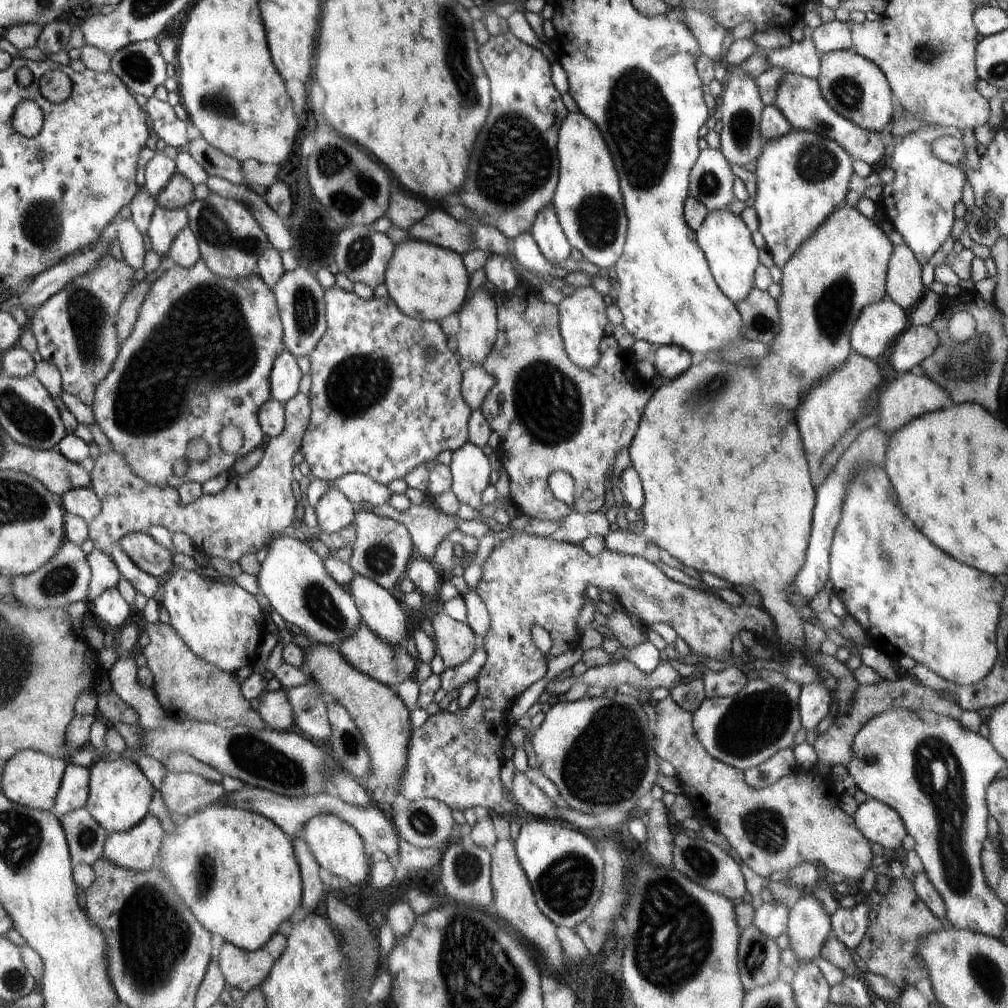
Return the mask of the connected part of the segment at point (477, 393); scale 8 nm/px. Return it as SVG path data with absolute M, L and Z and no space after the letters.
M466 359L459 361L459 367L463 374L461 393L464 402L466 402L473 411L478 411L486 395L490 392L494 380L490 375L485 373L481 365L473 365Z

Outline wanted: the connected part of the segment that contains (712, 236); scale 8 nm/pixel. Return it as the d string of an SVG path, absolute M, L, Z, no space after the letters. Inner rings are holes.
M730 205L709 211L702 226L696 230L696 236L718 288L736 304L744 300L754 287L755 268L759 265L759 248L756 248L752 233L740 215L732 214L729 207Z

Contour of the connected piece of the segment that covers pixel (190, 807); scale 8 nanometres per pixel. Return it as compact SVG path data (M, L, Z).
M167 771L158 786L166 808L175 819L191 815L200 807L219 802L226 792L221 783L215 783L196 773Z

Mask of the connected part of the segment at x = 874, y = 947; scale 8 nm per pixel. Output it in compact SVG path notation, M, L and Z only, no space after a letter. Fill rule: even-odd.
M898 876L890 882L894 885L885 896L877 910L877 918L870 923L865 937L856 952L865 962L864 969L873 975L882 975L896 983L902 990L906 986L915 986L920 980L926 980L928 967L917 955L919 941L929 933L944 928L944 923L918 898L913 884Z

